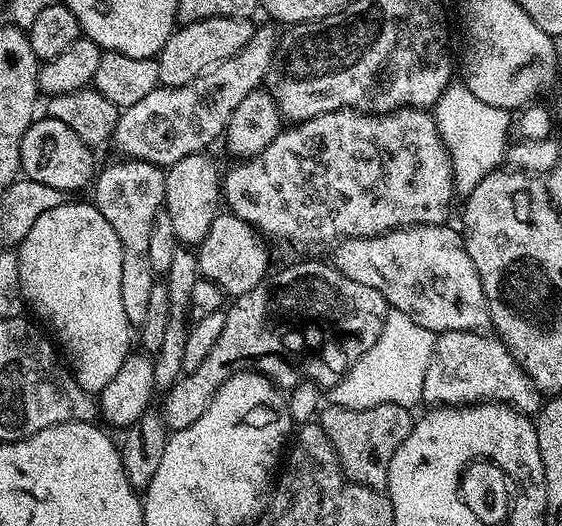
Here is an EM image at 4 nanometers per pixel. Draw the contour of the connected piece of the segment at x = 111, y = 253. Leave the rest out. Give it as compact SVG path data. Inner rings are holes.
M67 202L52 210L44 210L44 214L32 222L32 230L28 230L16 251L20 262L20 290L29 311L31 308L39 321L47 320L50 323L49 331L57 347L64 353L80 387L91 394L102 392L104 386L112 382L116 370L124 366L124 358L128 358L132 351L132 326L128 322L128 314L124 314L120 299L122 247L120 238L116 238L116 230L108 226L108 218L104 218L93 203Z

